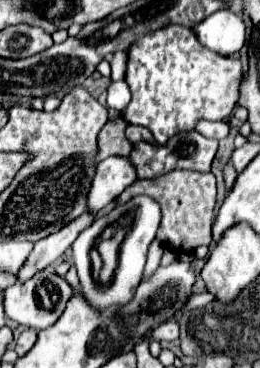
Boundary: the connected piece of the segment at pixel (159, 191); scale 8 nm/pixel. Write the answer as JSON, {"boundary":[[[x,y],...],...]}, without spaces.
{"boundary":[[[172,170],[164,176],[152,180],[132,182],[116,202],[128,202],[130,198],[146,194],[162,206],[162,224],[158,230],[158,240],[176,252],[194,252],[202,244],[212,242],[212,222],[216,206],[216,178],[212,172],[202,174],[194,170]]]}

